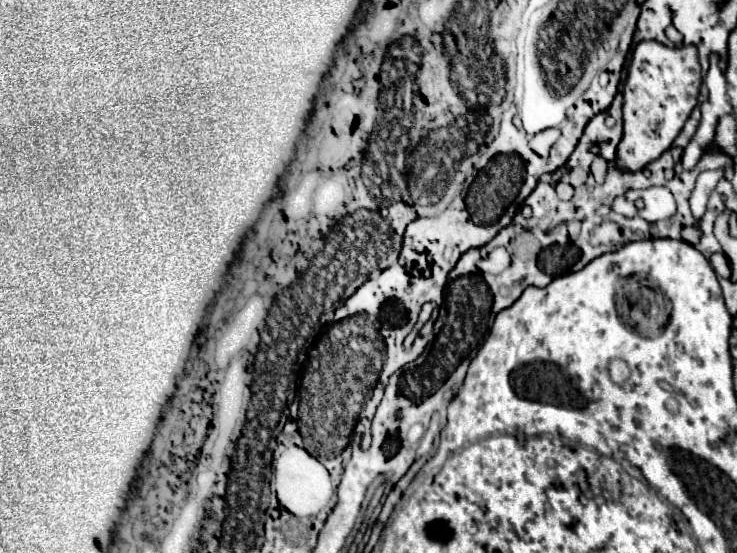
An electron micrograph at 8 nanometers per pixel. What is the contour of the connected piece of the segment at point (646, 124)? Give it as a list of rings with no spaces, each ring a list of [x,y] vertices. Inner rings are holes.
[[[642,41],[632,51],[628,79],[624,85],[624,137],[616,149],[616,169],[626,173],[642,171],[648,163],[670,149],[692,109],[698,105],[702,75],[694,45],[666,47],[656,41]]]

